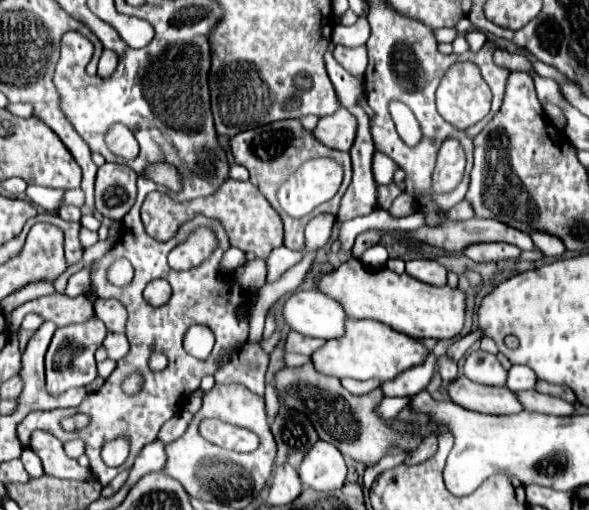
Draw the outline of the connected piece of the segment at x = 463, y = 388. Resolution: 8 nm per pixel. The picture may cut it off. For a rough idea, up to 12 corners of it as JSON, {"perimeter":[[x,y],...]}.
{"perimeter":[[459,376],[449,400],[481,414],[515,414],[509,388],[473,384]]}

